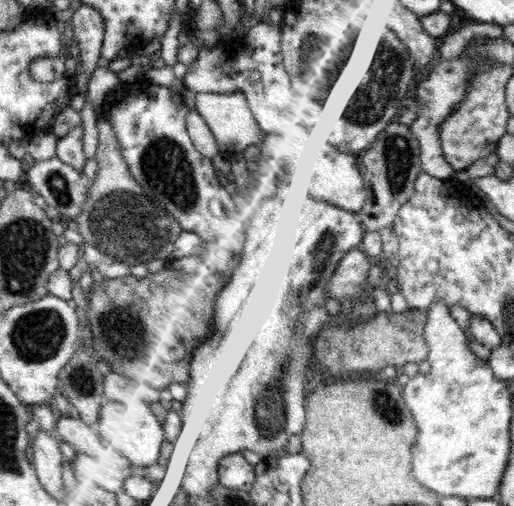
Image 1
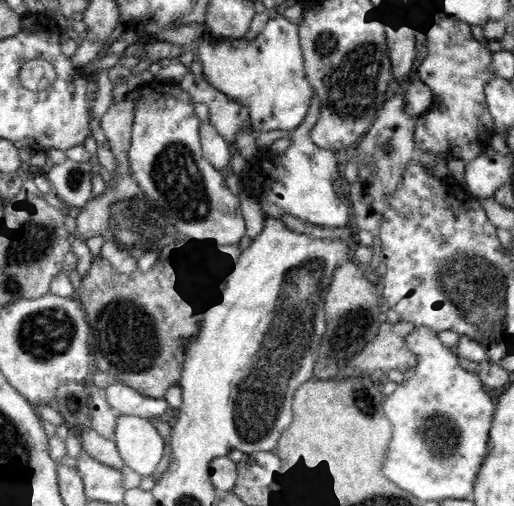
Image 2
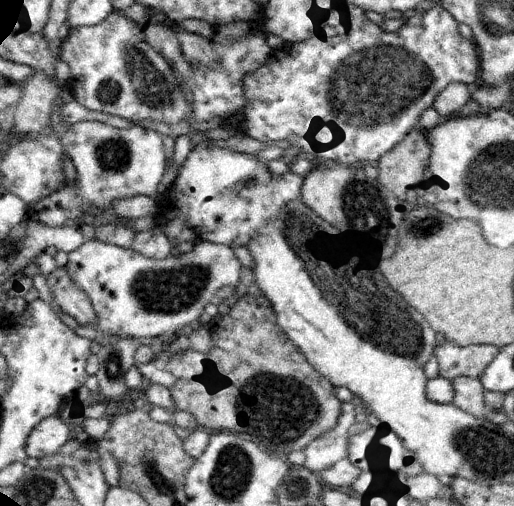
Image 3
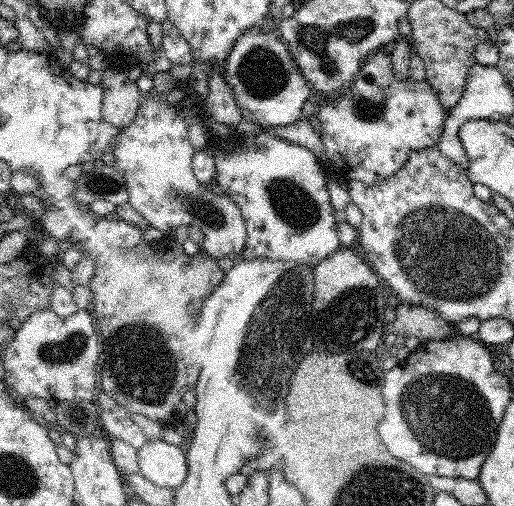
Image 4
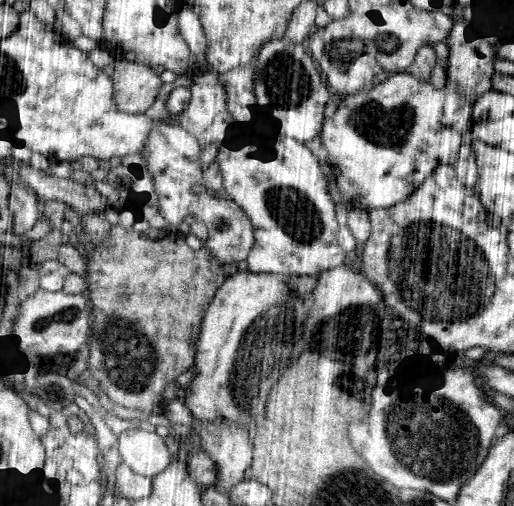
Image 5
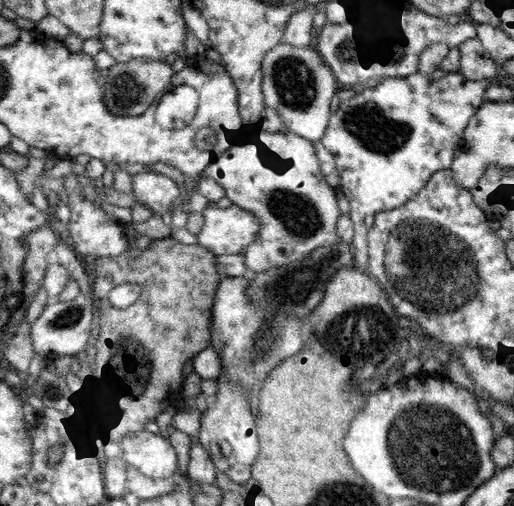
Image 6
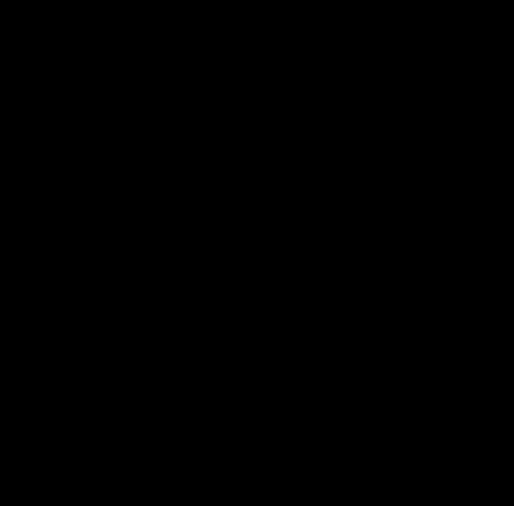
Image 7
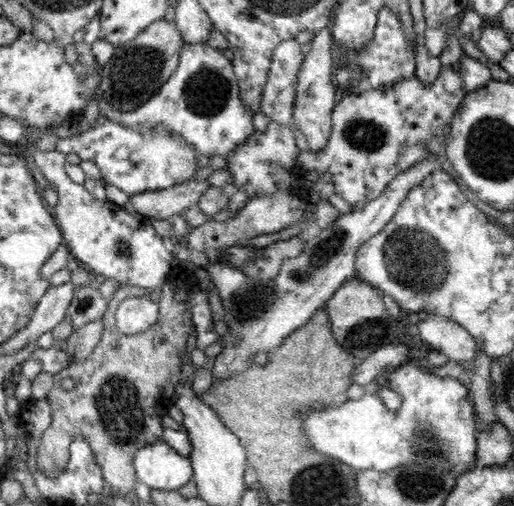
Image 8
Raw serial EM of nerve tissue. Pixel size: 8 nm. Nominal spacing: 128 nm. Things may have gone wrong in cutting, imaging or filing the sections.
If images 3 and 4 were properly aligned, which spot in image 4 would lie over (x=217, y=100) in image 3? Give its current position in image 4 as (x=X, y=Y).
(x=360, y=131)

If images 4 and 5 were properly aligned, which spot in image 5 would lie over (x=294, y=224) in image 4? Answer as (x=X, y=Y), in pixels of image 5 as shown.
(x=300, y=233)

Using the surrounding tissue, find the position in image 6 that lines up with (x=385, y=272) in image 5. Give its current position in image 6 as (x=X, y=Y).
(x=386, y=268)

